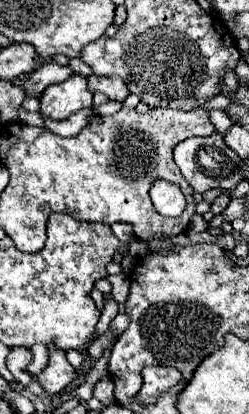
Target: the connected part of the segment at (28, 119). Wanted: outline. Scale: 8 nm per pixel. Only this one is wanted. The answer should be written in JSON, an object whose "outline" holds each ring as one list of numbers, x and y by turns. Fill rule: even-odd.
{"outline":[[21,108,21,110,19,110,19,118,21,118,21,122,27,124,27,126,37,126,37,128,47,130,47,128,45,128,45,120,39,116,39,112,25,112,25,110]]}

